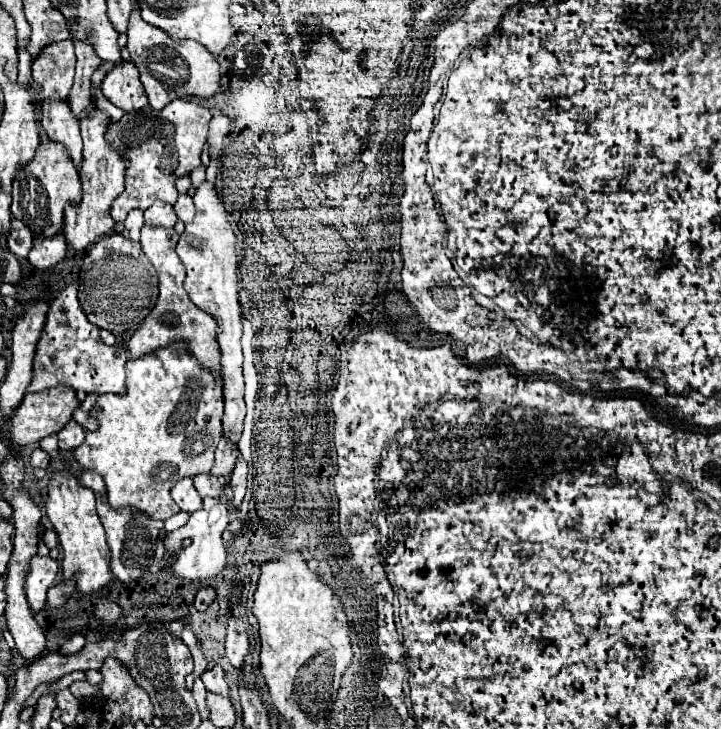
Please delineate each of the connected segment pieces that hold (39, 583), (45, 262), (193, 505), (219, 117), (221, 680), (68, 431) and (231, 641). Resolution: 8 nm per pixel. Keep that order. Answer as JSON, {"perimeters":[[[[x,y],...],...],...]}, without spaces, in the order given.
{"perimeters":[[[[39,555],[33,557],[31,571],[25,577],[25,591],[27,591],[29,605],[35,613],[45,609],[47,589],[55,583],[57,573],[59,573],[57,561],[53,561],[51,557],[39,557]]],[[[57,233],[49,239],[37,239],[33,241],[33,249],[27,257],[27,261],[37,269],[49,269],[55,267],[67,253],[65,237],[63,233]]],[[[179,479],[175,483],[175,487],[171,489],[171,495],[175,499],[175,503],[181,507],[181,511],[197,511],[201,509],[201,495],[197,493],[197,489],[193,487],[193,479]]],[[[209,107],[209,111],[211,111],[212,118],[207,142],[209,144],[210,158],[218,159],[223,149],[223,139],[228,132],[229,120],[221,111],[217,111],[213,107]]],[[[215,665],[215,667],[209,669],[209,671],[205,671],[205,673],[201,675],[201,681],[205,683],[207,691],[227,697],[229,687],[227,687],[227,683],[225,683],[225,673],[223,673],[223,669],[221,669],[219,665]]],[[[69,421],[59,431],[57,437],[59,437],[59,449],[71,451],[71,449],[77,449],[77,445],[81,445],[85,441],[85,431],[81,429],[81,425],[77,425],[77,421]]],[[[231,615],[229,627],[227,627],[227,639],[225,639],[225,657],[239,671],[243,669],[245,655],[249,653],[249,643],[251,643],[251,637],[249,637],[247,625]]]]}

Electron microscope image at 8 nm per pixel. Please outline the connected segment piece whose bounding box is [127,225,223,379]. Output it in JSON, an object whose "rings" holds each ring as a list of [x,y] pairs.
{"rings":[[[143,225],[141,229],[141,247],[145,251],[145,255],[149,257],[149,261],[153,263],[153,267],[157,269],[159,275],[159,299],[157,305],[153,307],[153,311],[147,315],[145,323],[141,325],[139,331],[133,333],[127,349],[133,357],[141,357],[145,353],[149,353],[151,349],[157,347],[167,347],[173,341],[187,341],[189,339],[189,347],[195,353],[197,361],[201,365],[207,365],[213,369],[213,373],[217,375],[217,379],[221,377],[221,355],[217,349],[217,323],[211,315],[207,315],[205,311],[197,309],[191,299],[187,297],[185,289],[183,289],[183,281],[185,281],[185,267],[179,261],[177,253],[175,253],[175,245],[179,241],[179,235],[175,233],[175,229],[165,229],[165,227],[153,227],[153,225]]]}

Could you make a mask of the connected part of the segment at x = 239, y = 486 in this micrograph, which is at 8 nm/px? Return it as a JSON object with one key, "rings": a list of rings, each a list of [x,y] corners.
{"rings":[[[237,459],[237,465],[233,469],[233,481],[231,481],[231,487],[235,493],[233,495],[235,507],[239,507],[243,503],[243,497],[247,491],[247,475],[249,475],[249,465],[243,459]]]}

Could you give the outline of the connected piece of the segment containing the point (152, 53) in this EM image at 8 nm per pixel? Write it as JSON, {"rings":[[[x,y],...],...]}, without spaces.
{"rings":[[[135,7],[129,19],[129,31],[127,31],[127,49],[131,53],[131,57],[135,59],[135,65],[141,73],[141,81],[145,85],[147,97],[149,97],[149,105],[153,111],[161,111],[167,103],[171,103],[173,99],[187,99],[187,97],[199,97],[199,99],[209,99],[217,93],[219,89],[219,63],[213,55],[209,55],[209,51],[191,39],[185,41],[173,41],[165,31],[147,25],[141,15],[139,9]]]}

